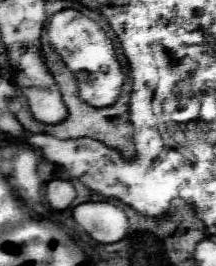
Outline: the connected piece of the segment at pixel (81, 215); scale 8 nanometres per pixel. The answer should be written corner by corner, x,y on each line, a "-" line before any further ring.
109,202
79,204
73,208
73,218
93,240
101,244
119,242
129,230
125,212

